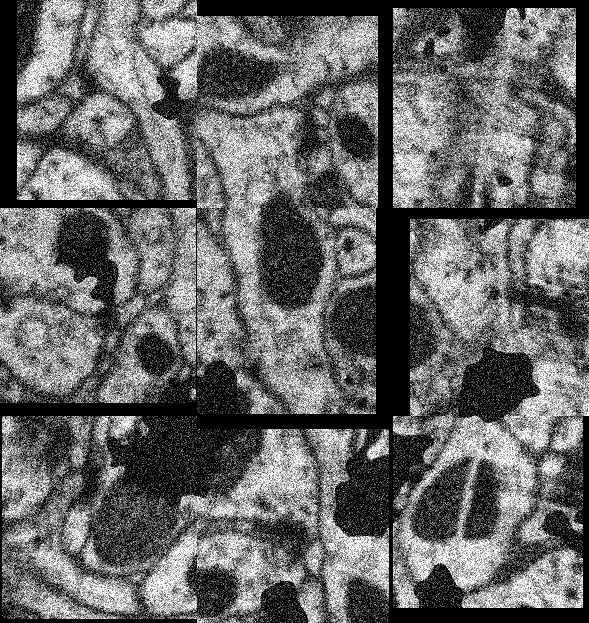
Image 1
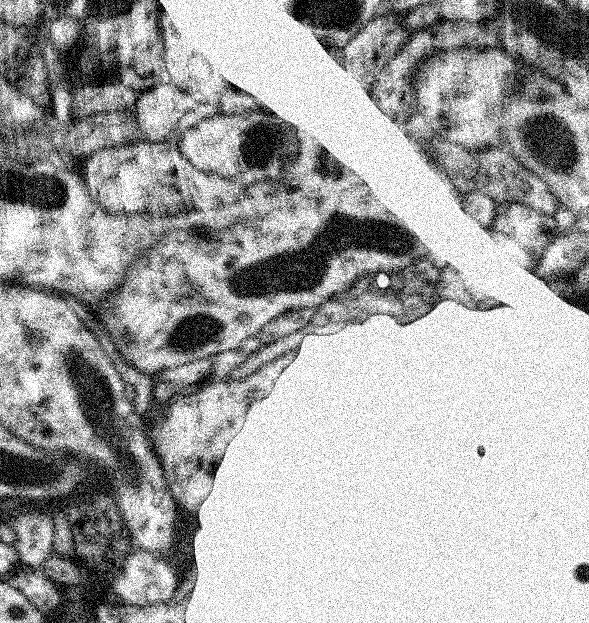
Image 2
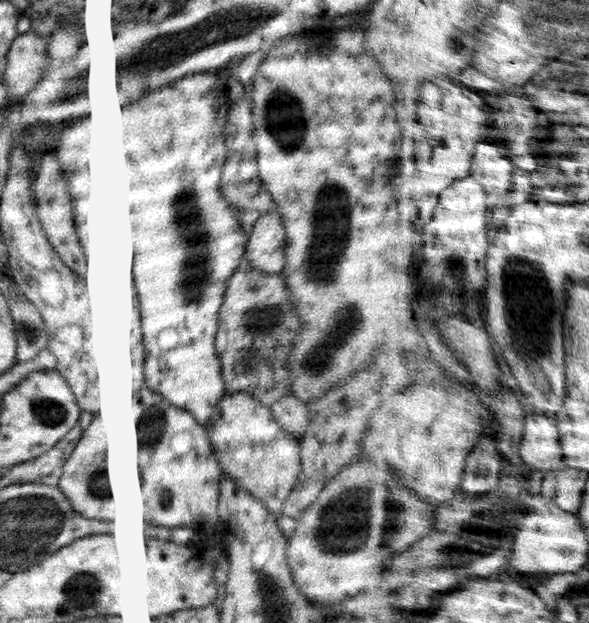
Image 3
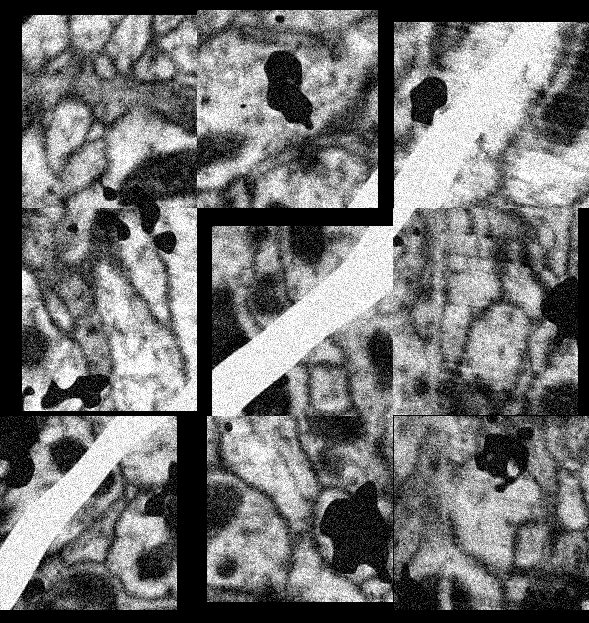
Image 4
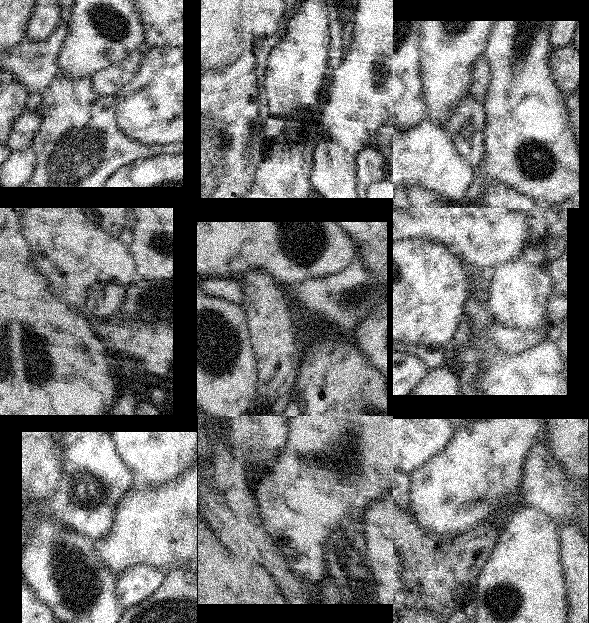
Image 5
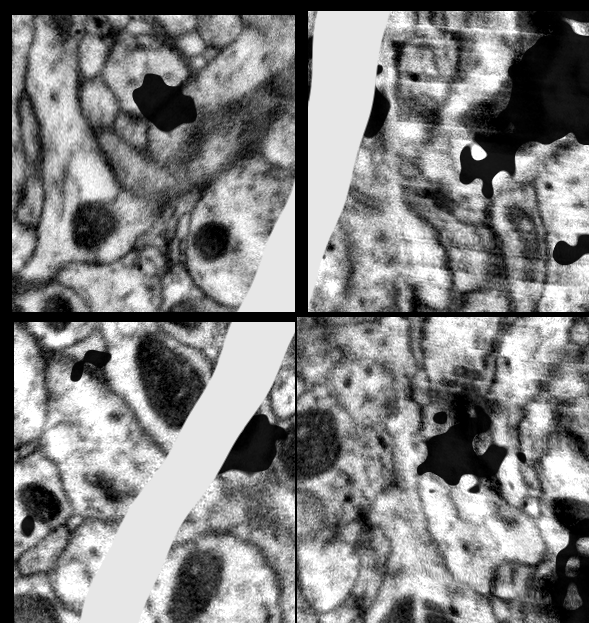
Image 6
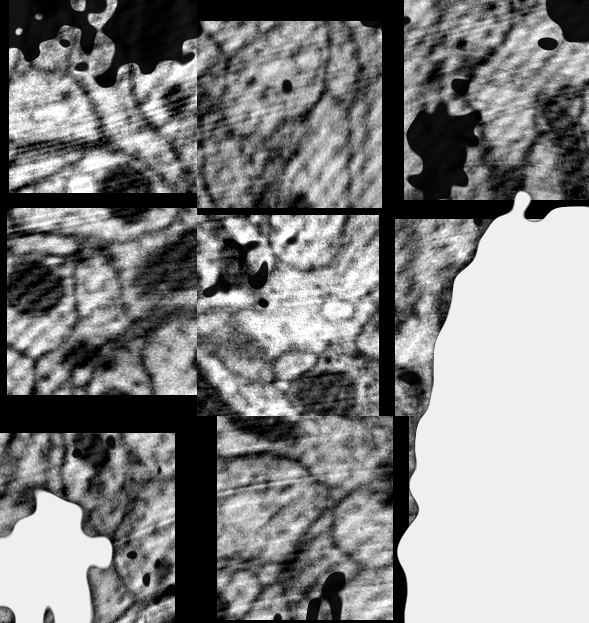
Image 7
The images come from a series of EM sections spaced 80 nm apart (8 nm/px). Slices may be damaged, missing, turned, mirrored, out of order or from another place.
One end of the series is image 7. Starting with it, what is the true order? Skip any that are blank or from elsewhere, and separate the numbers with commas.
7, 5, 6, 1, 4, 3, 2

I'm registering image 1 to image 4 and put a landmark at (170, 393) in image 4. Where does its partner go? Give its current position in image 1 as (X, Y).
(207, 303)

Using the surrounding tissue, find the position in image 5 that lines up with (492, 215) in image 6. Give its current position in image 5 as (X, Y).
(326, 563)

